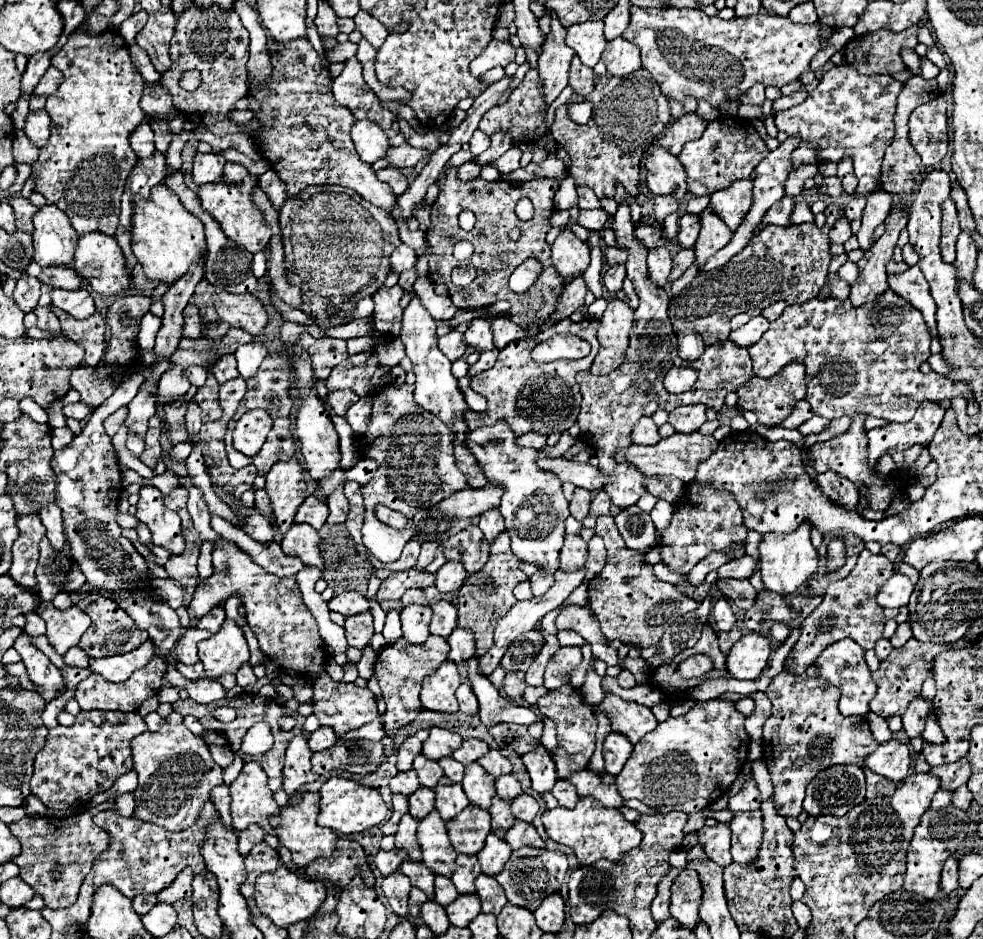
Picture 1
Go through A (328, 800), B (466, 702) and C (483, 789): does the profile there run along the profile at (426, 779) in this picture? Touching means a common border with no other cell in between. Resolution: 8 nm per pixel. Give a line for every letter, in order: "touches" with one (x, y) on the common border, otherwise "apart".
A: apart
B: apart
C: apart

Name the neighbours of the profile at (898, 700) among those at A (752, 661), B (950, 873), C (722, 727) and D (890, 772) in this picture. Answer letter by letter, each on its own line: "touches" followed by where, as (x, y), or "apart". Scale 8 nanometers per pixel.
A: apart
B: apart
C: apart
D: apart

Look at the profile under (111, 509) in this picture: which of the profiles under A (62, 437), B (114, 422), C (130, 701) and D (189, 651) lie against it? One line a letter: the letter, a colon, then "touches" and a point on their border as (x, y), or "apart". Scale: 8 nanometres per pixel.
A: touches (66, 445)
B: touches (106, 418)
C: touches (160, 652)
D: touches (177, 641)

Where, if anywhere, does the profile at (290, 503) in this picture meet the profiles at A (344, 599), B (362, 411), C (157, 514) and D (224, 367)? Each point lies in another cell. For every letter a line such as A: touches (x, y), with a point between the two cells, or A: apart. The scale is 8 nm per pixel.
A: apart
B: apart
C: apart
D: apart

